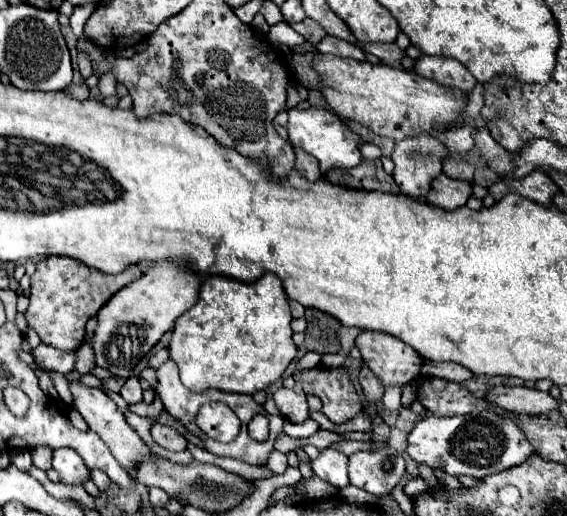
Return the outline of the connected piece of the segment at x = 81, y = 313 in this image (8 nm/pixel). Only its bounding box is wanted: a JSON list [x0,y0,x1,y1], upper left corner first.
[24,257,142,351]

